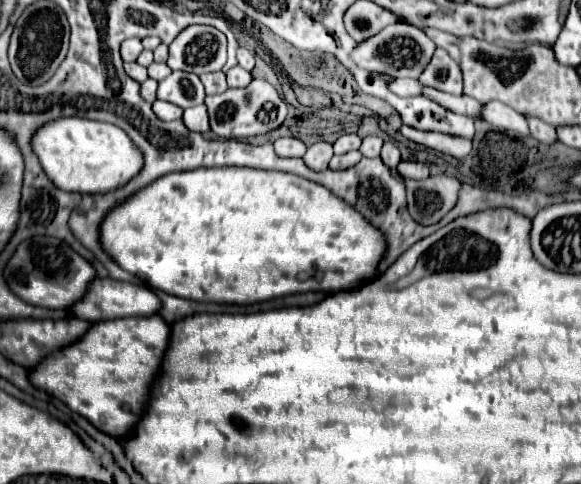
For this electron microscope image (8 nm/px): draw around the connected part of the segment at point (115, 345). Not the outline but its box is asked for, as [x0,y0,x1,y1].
[29,314,169,438]

